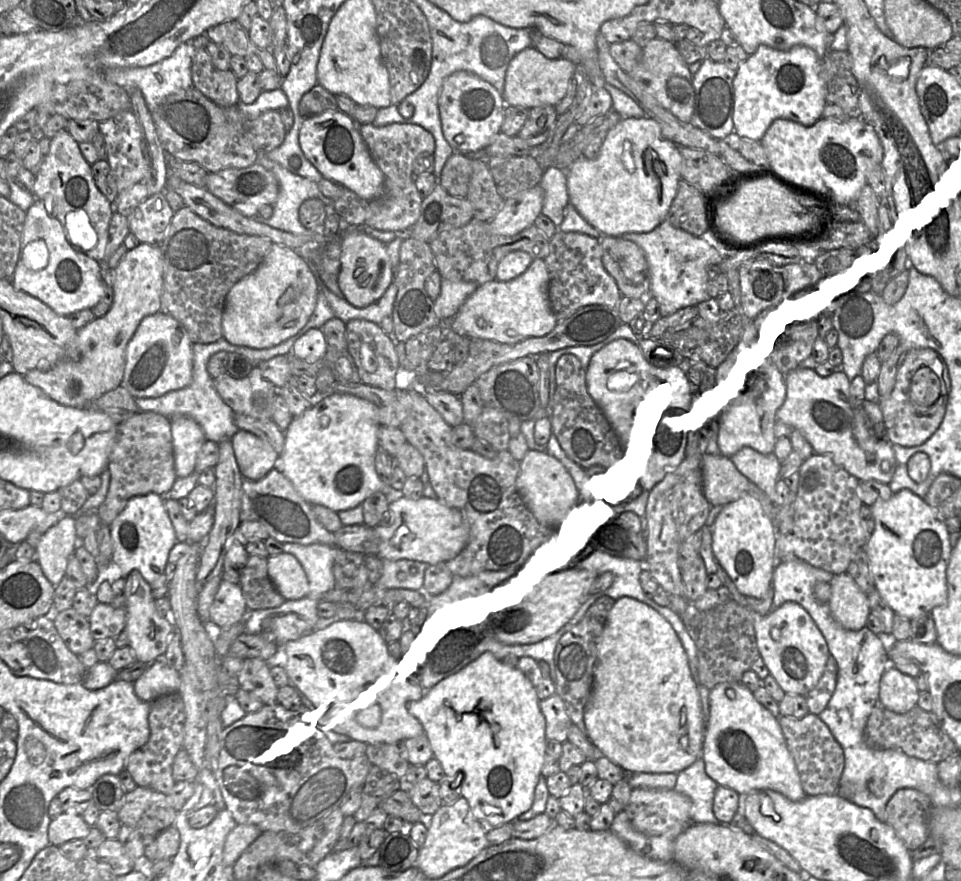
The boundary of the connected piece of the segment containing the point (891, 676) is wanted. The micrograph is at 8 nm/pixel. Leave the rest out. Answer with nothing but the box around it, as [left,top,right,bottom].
[879,665,918,714]

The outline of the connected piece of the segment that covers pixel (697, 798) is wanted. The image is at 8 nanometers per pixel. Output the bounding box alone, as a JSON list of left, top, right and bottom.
[673,757,719,823]

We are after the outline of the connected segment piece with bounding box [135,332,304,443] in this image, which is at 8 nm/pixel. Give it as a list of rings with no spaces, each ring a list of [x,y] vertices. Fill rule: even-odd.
[[[301,332],[299,335],[296,333],[294,336],[287,340],[269,347],[269,348],[252,348],[247,346],[238,346],[231,344],[225,338],[209,343],[209,344],[193,344],[193,370],[192,370],[192,382],[189,386],[168,392],[162,396],[148,398],[139,397],[135,398],[136,404],[142,411],[153,411],[162,414],[169,419],[176,416],[188,416],[194,419],[202,428],[206,440],[215,441],[217,443],[224,440],[231,440],[232,437],[240,430],[235,423],[233,409],[221,398],[216,390],[214,378],[209,374],[207,370],[207,364],[212,355],[219,351],[235,352],[247,357],[253,364],[258,366],[262,361],[269,360],[277,355],[286,355],[292,349],[294,343],[304,335]]]

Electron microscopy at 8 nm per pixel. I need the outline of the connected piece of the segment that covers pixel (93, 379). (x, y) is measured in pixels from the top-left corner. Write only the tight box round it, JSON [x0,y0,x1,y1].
[23,243,163,407]

